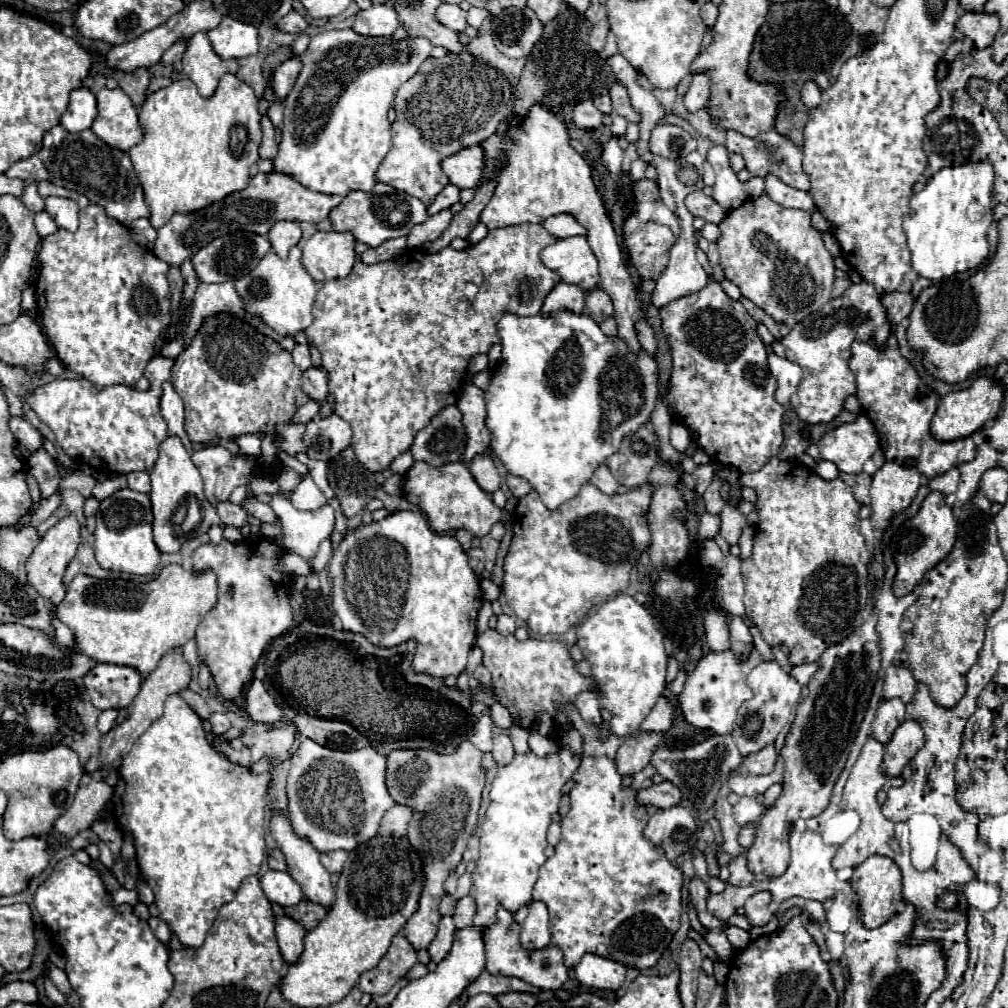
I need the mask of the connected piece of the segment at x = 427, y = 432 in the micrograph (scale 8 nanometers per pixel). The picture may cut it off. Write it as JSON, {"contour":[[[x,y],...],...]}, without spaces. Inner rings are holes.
{"contour":[[[447,405],[425,429],[417,433],[409,451],[413,459],[439,467],[459,461],[463,457],[465,445],[467,435],[461,423],[461,411],[457,405]]]}

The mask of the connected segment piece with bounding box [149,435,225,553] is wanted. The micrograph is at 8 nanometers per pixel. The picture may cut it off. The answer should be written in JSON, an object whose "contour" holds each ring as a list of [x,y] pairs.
{"contour":[[[169,435],[169,437],[167,437],[165,441],[161,441],[161,445],[159,445],[159,457],[157,457],[157,461],[155,461],[155,467],[151,469],[151,493],[149,493],[149,497],[151,497],[151,503],[153,503],[153,517],[155,517],[155,519],[153,519],[153,537],[155,537],[155,543],[157,543],[157,547],[161,549],[161,553],[177,553],[179,547],[193,535],[193,533],[185,533],[185,531],[181,529],[181,523],[175,523],[177,509],[183,505],[183,501],[185,501],[187,497],[197,497],[199,509],[201,509],[201,515],[203,515],[203,517],[201,517],[201,523],[197,525],[195,531],[199,531],[199,527],[201,527],[201,533],[205,533],[211,525],[221,525],[221,527],[225,527],[225,525],[221,523],[221,519],[219,519],[215,507],[205,499],[201,473],[199,473],[199,469],[193,465],[191,455],[187,453],[187,449],[183,447],[183,443],[181,443],[181,439],[179,439],[177,435]]]}

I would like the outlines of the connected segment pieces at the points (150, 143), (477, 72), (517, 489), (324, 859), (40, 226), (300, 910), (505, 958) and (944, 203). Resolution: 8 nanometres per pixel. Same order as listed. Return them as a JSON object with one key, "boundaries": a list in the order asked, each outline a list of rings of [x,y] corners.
{"boundaries":[[[[225,75],[219,81],[219,87],[213,97],[205,99],[199,95],[197,87],[189,79],[173,81],[169,87],[163,87],[147,95],[139,121],[145,127],[143,141],[129,149],[133,169],[137,173],[139,185],[143,187],[145,203],[151,211],[151,225],[159,229],[175,213],[193,213],[225,199],[229,193],[241,191],[249,183],[249,167],[257,163],[259,143],[261,143],[261,113],[257,109],[257,97],[253,89],[243,83],[237,75]]],[[[467,51],[447,53],[443,59],[435,57],[425,59],[417,75],[413,75],[397,91],[395,97],[397,119],[391,125],[391,151],[381,161],[375,179],[421,199],[425,205],[433,203],[437,193],[441,193],[441,189],[449,183],[447,175],[441,169],[441,161],[465,147],[481,145],[485,139],[495,135],[499,127],[503,127],[509,115],[509,107],[513,103],[513,87],[515,81],[511,77],[507,77],[503,71],[491,67],[481,57],[475,57]]],[[[507,473],[507,485],[509,485],[511,493],[513,493],[517,499],[519,499],[519,497],[523,497],[525,493],[529,493],[529,489],[531,489],[531,485],[529,485],[523,477],[511,475],[511,473]]],[[[331,851],[331,853],[321,853],[321,863],[329,873],[339,873],[343,869],[347,853],[345,851]]],[[[47,211],[35,213],[35,227],[37,227],[37,233],[39,233],[41,237],[47,237],[49,233],[55,233],[55,231],[57,231],[57,225],[55,225],[55,221],[49,217]]],[[[303,899],[301,903],[297,903],[293,907],[285,907],[285,915],[291,917],[293,921],[297,921],[299,925],[303,925],[305,931],[311,931],[319,921],[325,919],[327,909],[309,899]]],[[[505,909],[497,911],[497,923],[485,931],[487,971],[493,975],[521,977],[523,981],[541,989],[559,989],[569,979],[569,967],[563,963],[563,953],[557,945],[549,945],[539,951],[527,951],[519,943],[519,925],[513,923],[513,915]]],[[[965,163],[961,167],[941,169],[937,175],[931,177],[931,181],[925,185],[923,191],[911,197],[909,207],[913,213],[903,217],[903,231],[907,235],[907,247],[911,251],[911,265],[921,277],[941,281],[945,277],[951,277],[953,273],[973,269],[985,261],[985,257],[989,255],[987,227],[993,221],[991,193],[993,193],[993,167],[989,163]]]]}

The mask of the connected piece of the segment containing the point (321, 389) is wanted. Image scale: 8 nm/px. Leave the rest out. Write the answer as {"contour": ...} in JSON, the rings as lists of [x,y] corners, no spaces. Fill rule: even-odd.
{"contour":[[[311,367],[303,371],[303,391],[309,399],[323,403],[327,397],[327,373],[321,367]]]}

